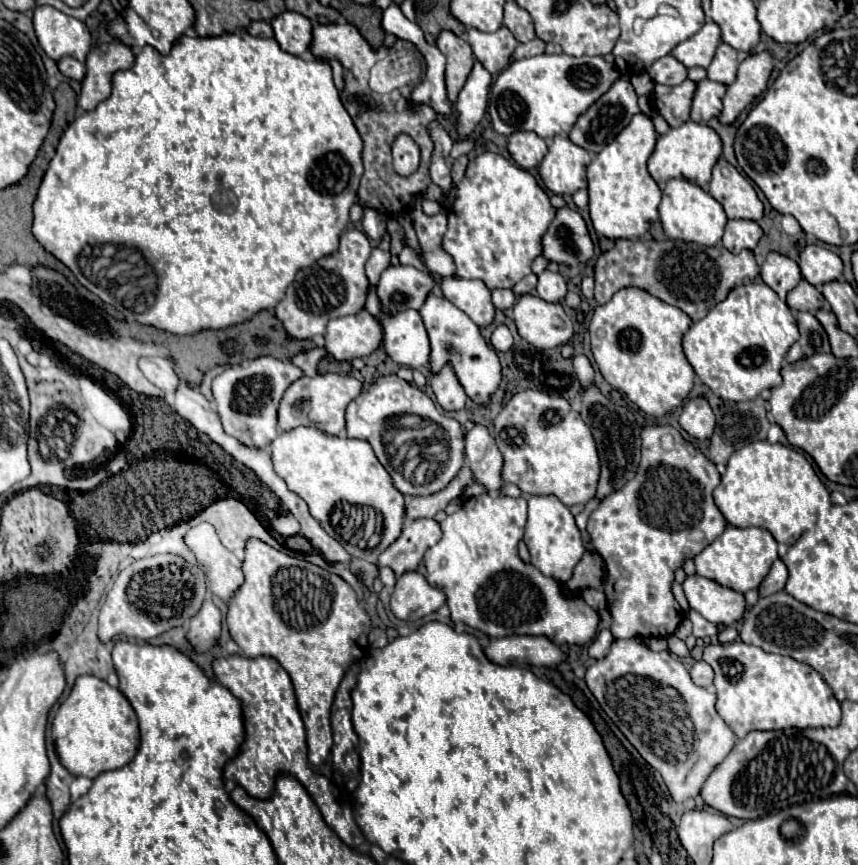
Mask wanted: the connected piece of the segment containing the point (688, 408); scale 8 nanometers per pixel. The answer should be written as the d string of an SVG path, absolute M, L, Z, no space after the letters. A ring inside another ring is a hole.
M704 397L688 399L682 415L680 415L680 427L690 433L696 439L708 439L714 431L714 413Z

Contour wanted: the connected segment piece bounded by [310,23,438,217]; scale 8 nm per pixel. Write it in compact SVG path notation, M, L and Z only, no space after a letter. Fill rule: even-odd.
M346 23L346 25L318 25L312 31L312 45L310 51L314 57L322 57L322 59L338 59L344 67L344 91L340 93L340 99L348 111L348 115L352 117L362 141L364 141L364 151L362 151L362 159L364 159L364 177L360 181L360 189L358 189L358 203L364 209L374 209L382 215L398 215L398 213L406 213L410 209L410 201L418 195L422 195L426 191L426 187L432 183L430 181L430 157L432 157L432 149L434 143L430 139L428 133L428 125L432 121L438 119L438 115L430 109L430 107L408 107L408 101L396 101L398 95L394 97L380 97L378 93L374 93L368 87L368 71L370 67L386 57L386 47L382 49L372 49L368 45L368 41L360 35L360 31ZM406 133L410 135L418 147L420 147L420 167L410 175L410 177L400 177L394 169L392 169L392 143L394 139Z

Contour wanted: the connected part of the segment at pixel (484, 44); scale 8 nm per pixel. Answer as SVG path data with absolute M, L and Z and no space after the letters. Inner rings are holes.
M500 27L494 33L482 33L478 29L470 29L468 43L474 51L474 57L490 73L500 73L510 63L510 57L518 45L508 27Z

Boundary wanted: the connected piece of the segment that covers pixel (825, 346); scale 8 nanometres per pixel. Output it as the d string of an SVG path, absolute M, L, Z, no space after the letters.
M796 313L798 327L800 327L800 339L790 347L786 361L794 363L798 359L810 357L814 353L830 353L830 343L824 327L812 313Z

